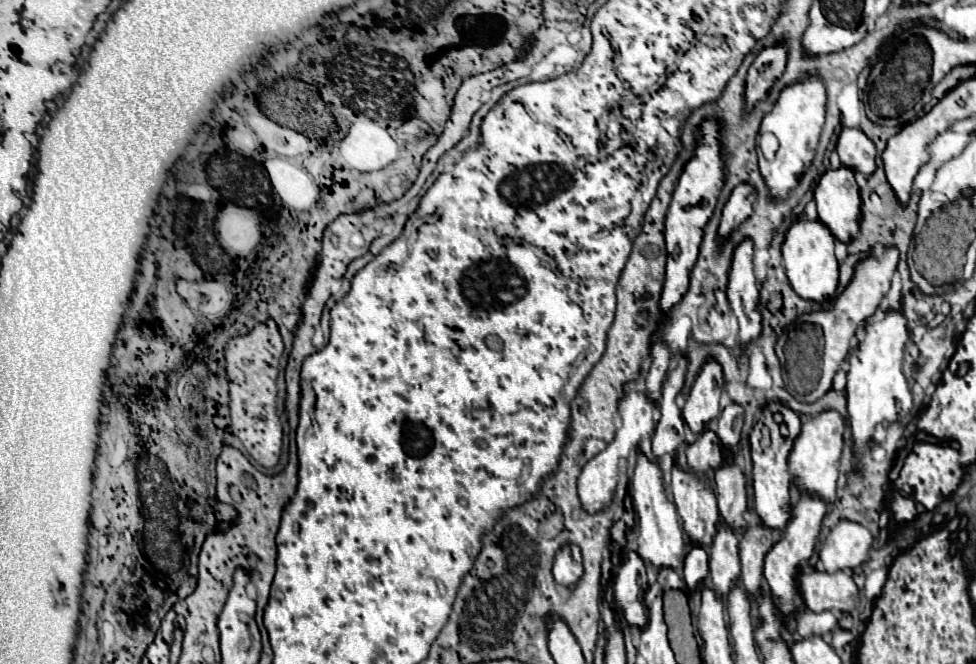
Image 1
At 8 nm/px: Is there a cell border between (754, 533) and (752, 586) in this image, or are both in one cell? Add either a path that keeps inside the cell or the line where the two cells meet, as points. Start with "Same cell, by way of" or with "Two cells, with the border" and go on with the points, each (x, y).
Same cell, by way of (751, 556)

